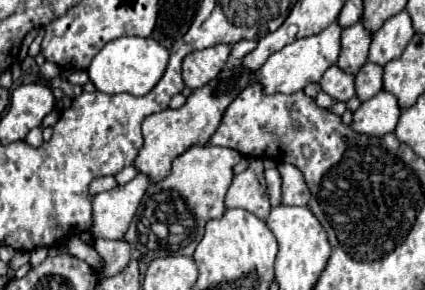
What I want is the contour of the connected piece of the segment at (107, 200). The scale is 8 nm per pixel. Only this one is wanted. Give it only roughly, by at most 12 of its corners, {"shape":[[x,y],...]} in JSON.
{"shape":[[138,173],[92,199],[92,235],[122,239],[148,189]]}

